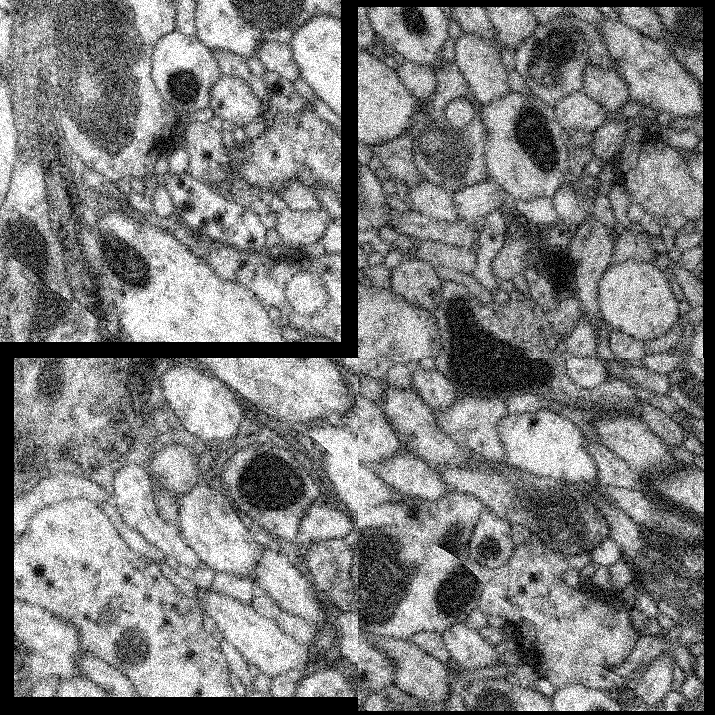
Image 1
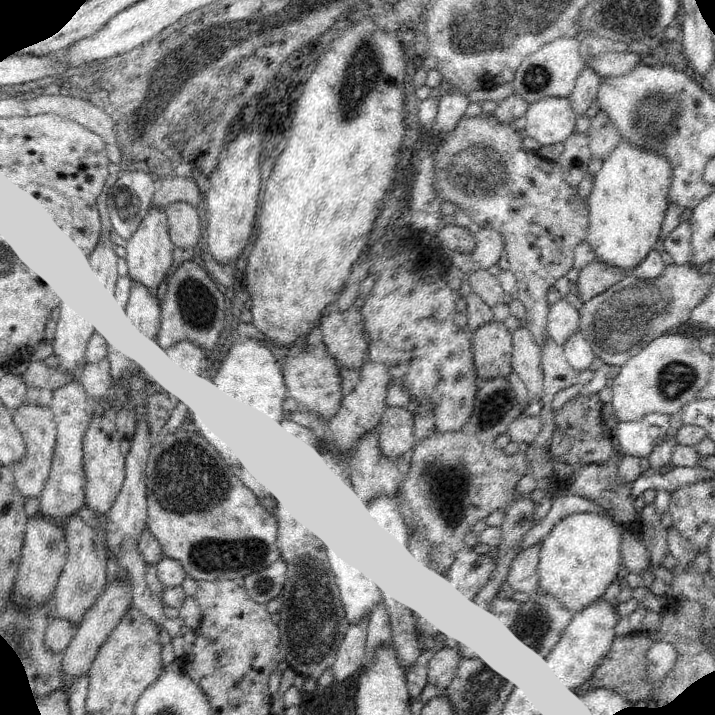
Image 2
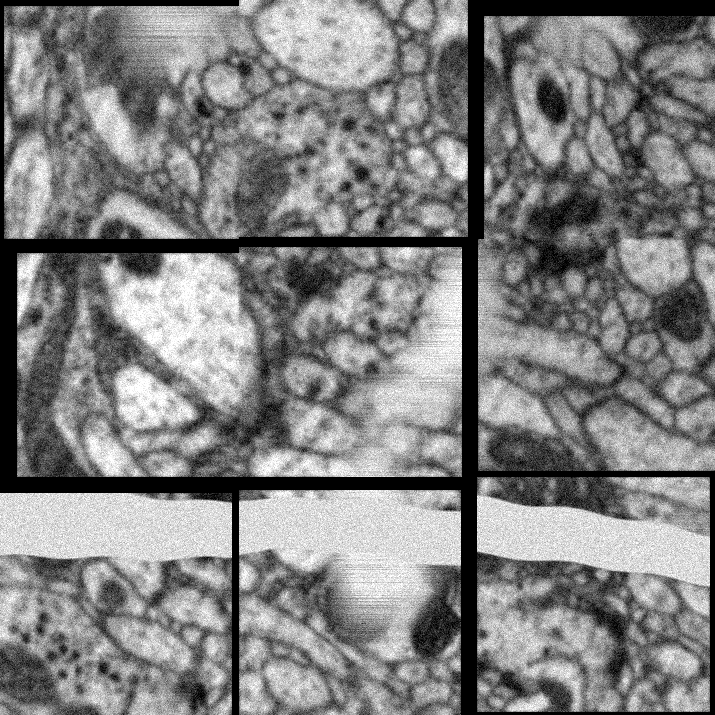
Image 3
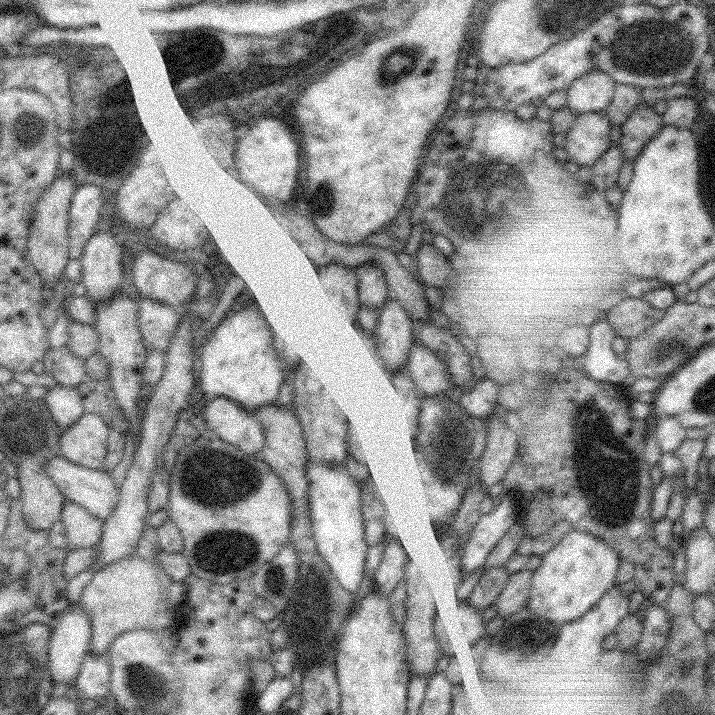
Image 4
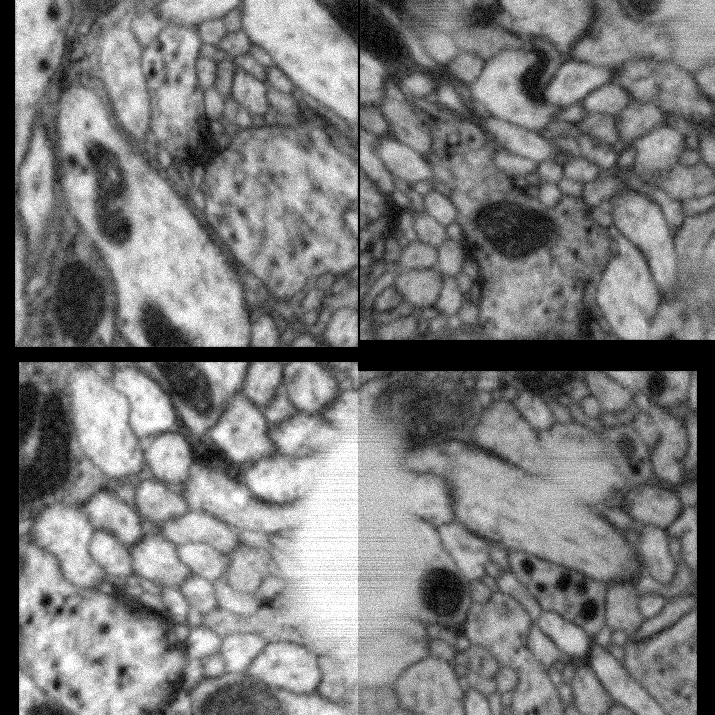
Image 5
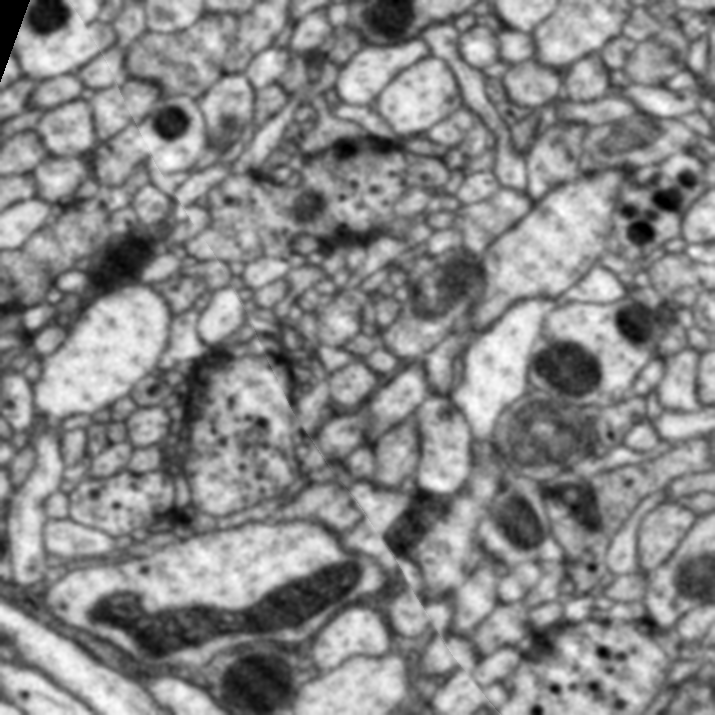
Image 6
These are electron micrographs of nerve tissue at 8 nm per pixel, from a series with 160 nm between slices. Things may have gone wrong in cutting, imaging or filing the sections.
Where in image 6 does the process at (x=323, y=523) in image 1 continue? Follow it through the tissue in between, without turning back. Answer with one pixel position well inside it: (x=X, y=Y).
(x=524, y=577)

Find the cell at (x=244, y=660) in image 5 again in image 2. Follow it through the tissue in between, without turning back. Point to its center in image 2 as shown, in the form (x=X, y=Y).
(x=72, y=407)

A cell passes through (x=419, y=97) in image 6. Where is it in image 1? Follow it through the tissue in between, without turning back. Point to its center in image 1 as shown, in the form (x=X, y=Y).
(x=635, y=299)

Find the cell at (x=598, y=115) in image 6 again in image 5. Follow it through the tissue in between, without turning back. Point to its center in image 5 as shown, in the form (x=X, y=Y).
(x=660, y=567)

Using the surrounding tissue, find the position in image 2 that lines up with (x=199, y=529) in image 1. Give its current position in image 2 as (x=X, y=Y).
(x=144, y=258)

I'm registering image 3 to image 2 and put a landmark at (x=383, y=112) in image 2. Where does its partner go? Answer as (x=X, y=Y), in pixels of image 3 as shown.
(x=199, y=267)

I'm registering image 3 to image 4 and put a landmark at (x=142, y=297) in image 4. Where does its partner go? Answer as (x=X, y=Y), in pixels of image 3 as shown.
(x=195, y=573)

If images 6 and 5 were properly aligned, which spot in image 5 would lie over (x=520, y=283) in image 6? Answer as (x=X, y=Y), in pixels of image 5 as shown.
(x=425, y=473)

